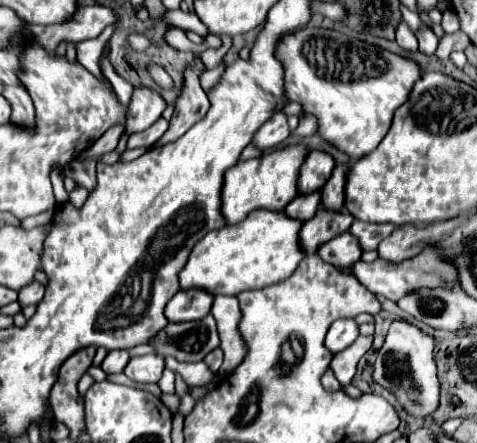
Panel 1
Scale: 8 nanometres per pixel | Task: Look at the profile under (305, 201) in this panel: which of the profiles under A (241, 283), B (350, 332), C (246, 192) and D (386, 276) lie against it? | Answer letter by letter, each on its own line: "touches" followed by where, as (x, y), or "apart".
A: touches (293, 217)
B: apart
C: touches (290, 201)
D: apart

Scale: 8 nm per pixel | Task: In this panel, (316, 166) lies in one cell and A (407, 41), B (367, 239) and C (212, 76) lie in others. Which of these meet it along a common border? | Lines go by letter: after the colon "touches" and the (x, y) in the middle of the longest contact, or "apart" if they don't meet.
A: apart
B: apart
C: apart

